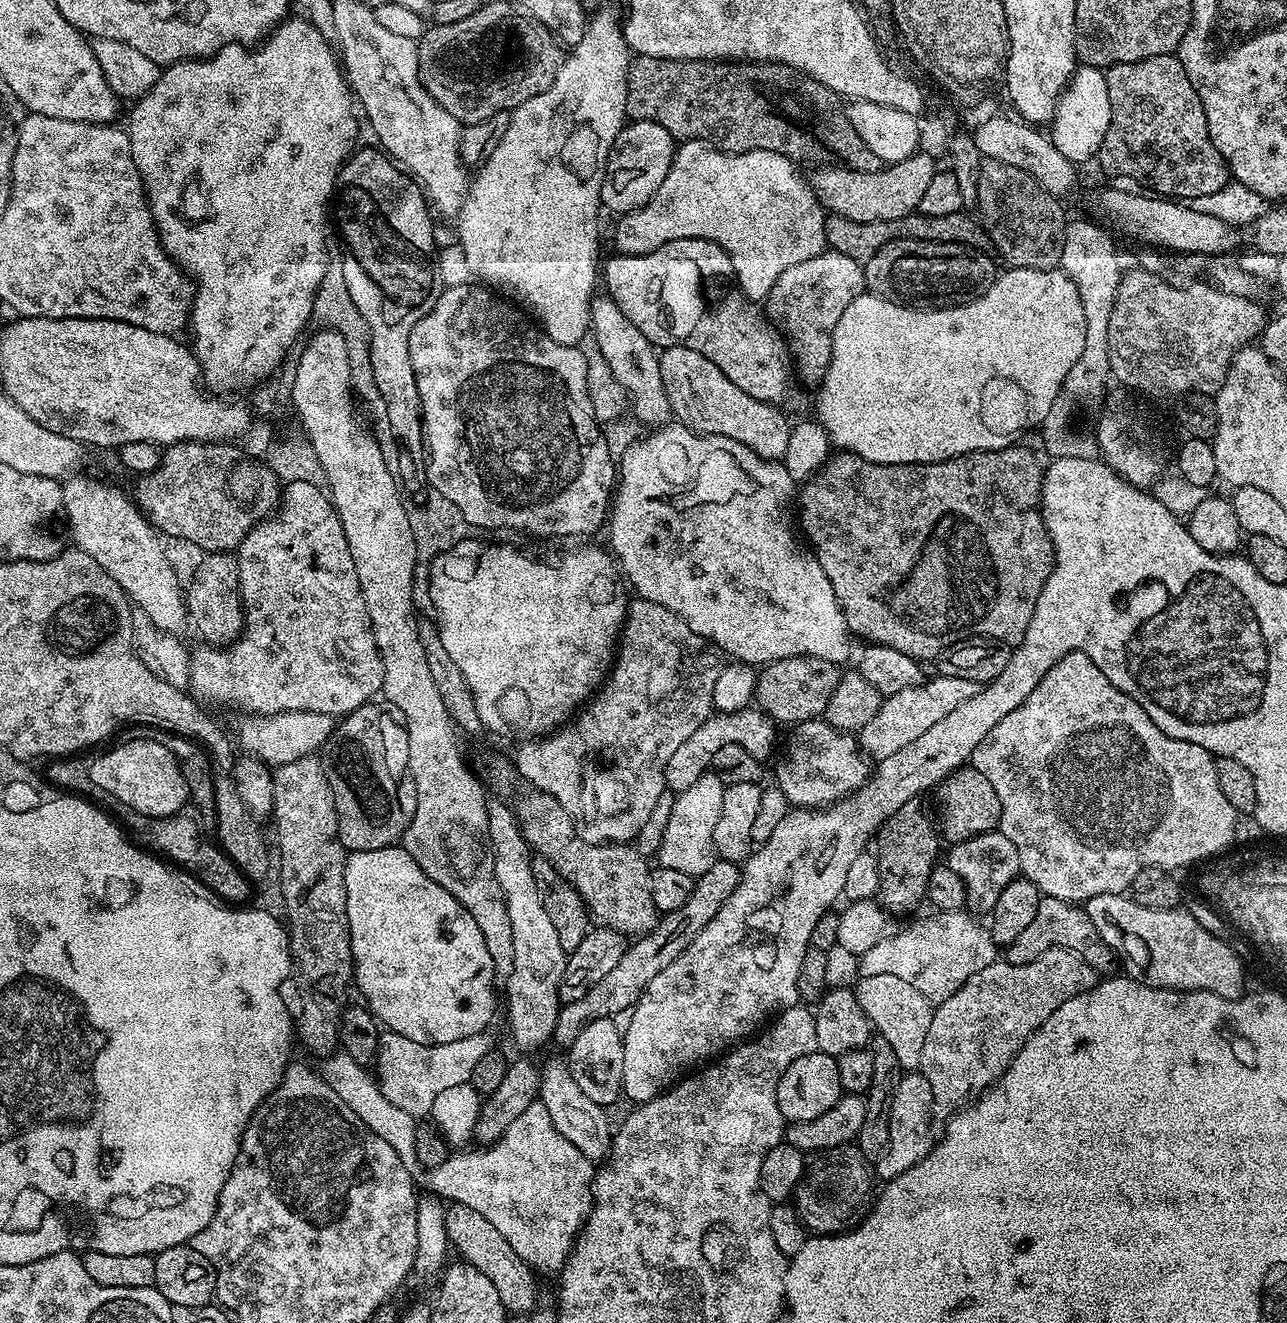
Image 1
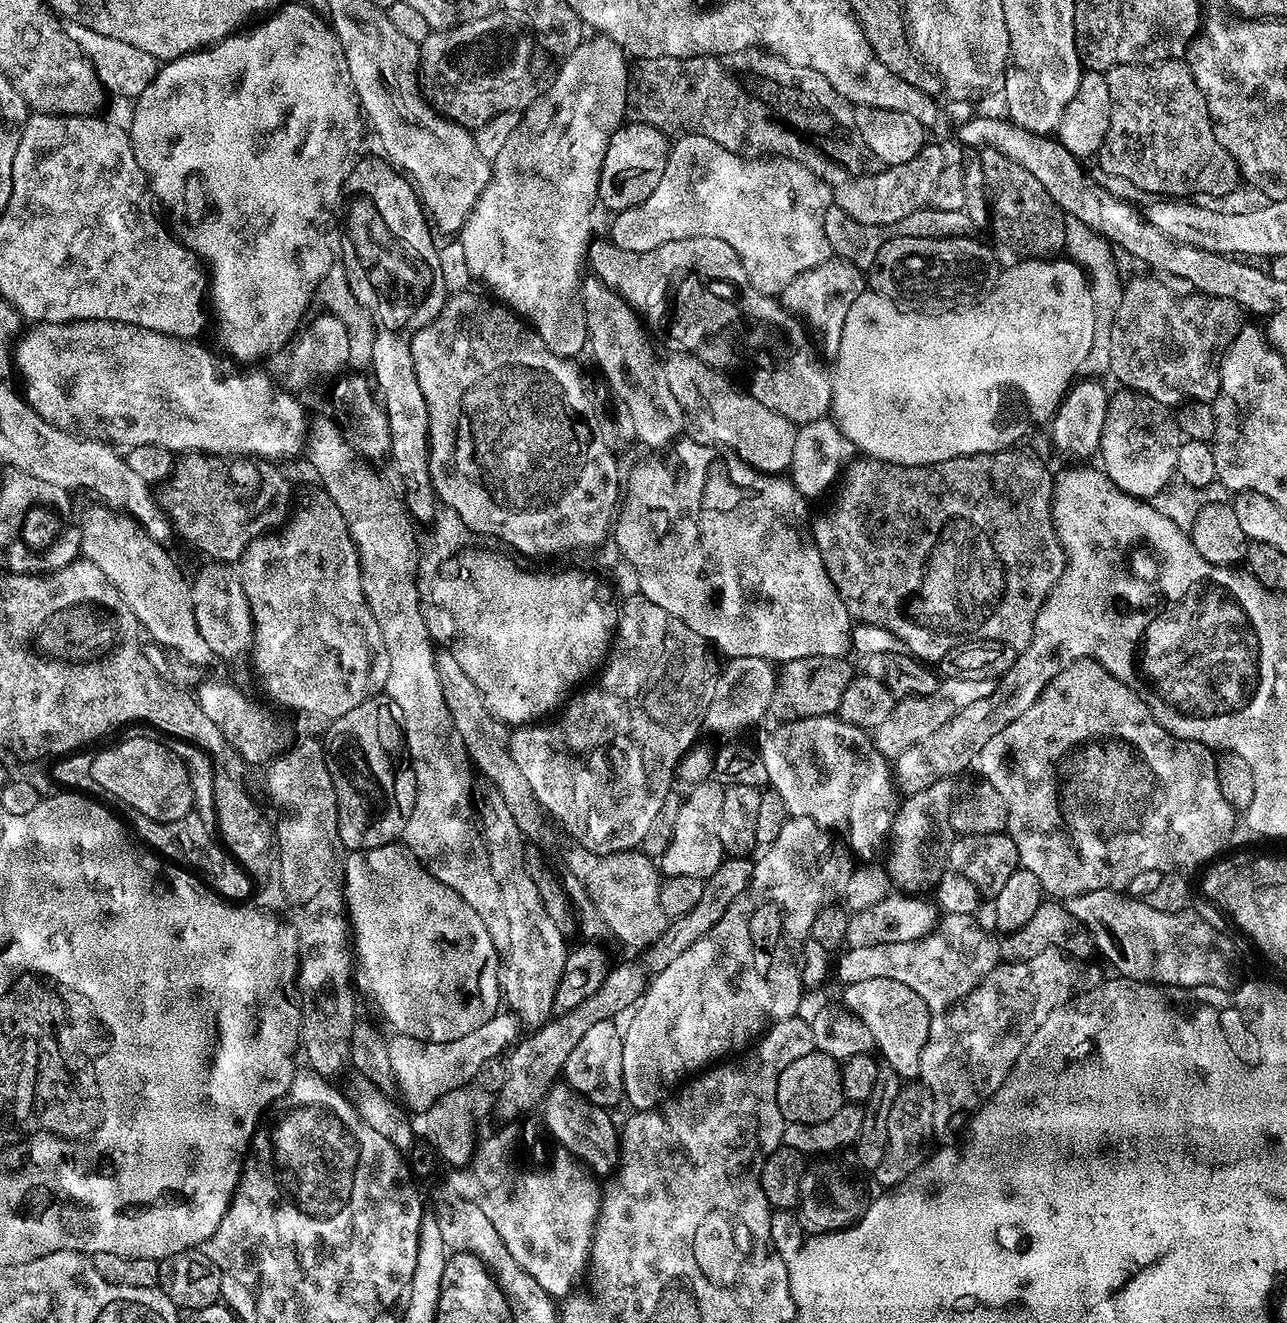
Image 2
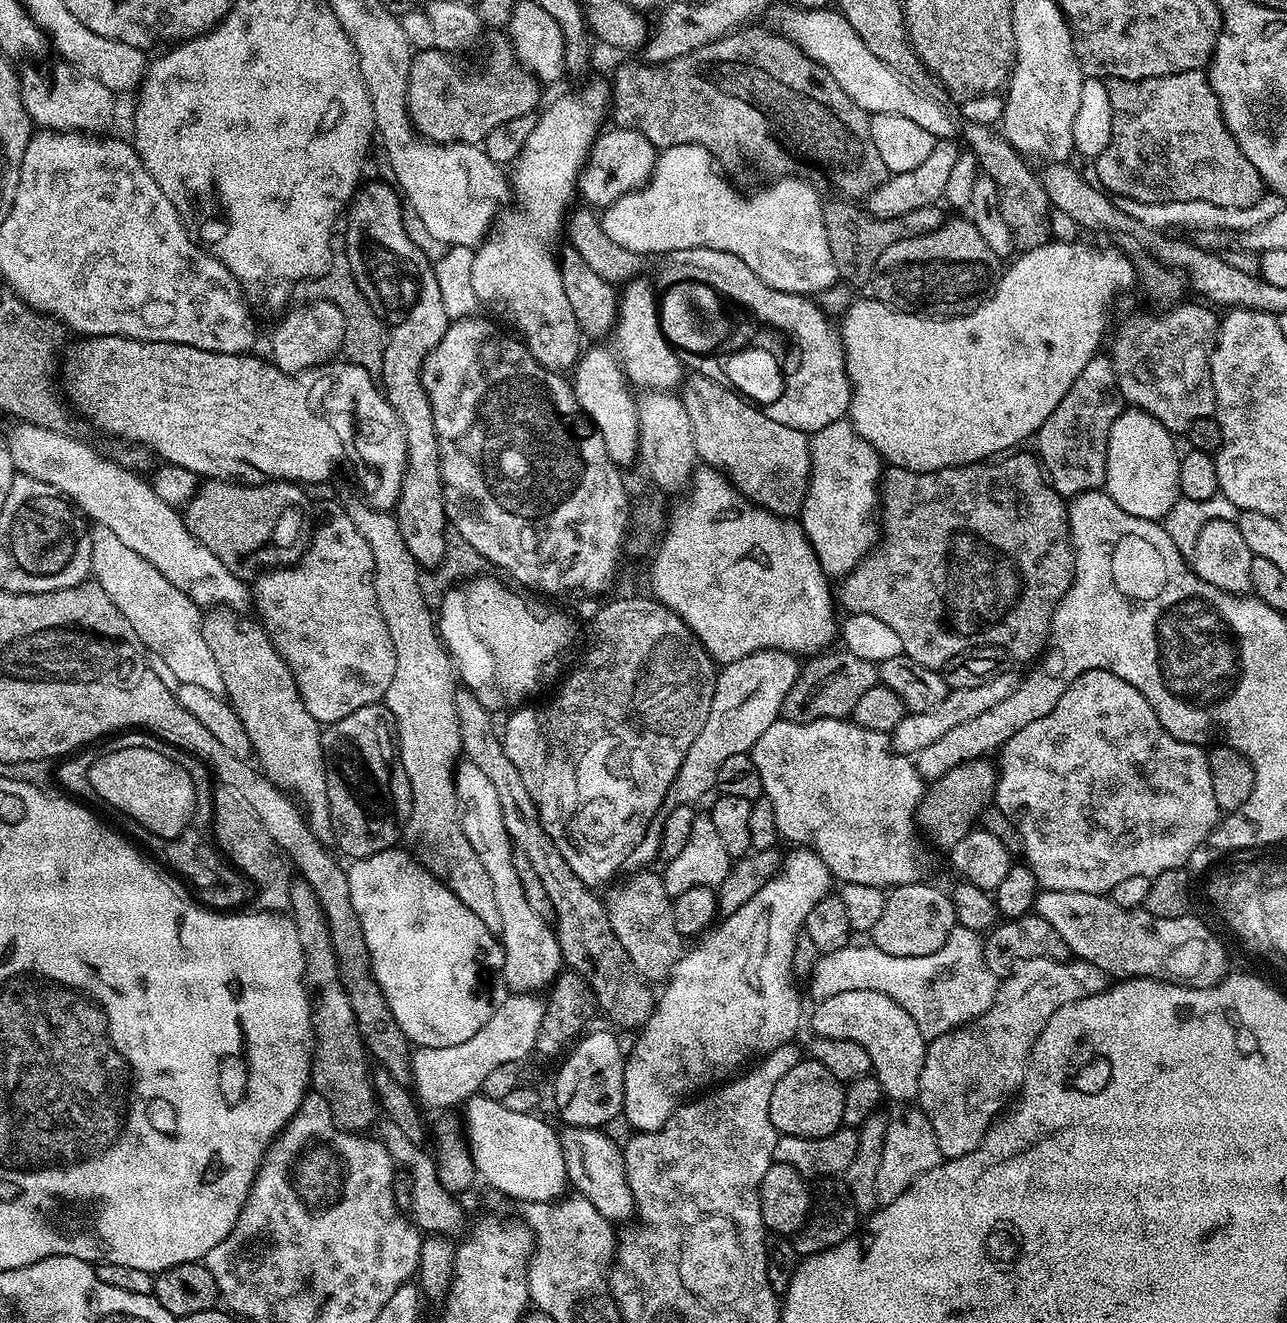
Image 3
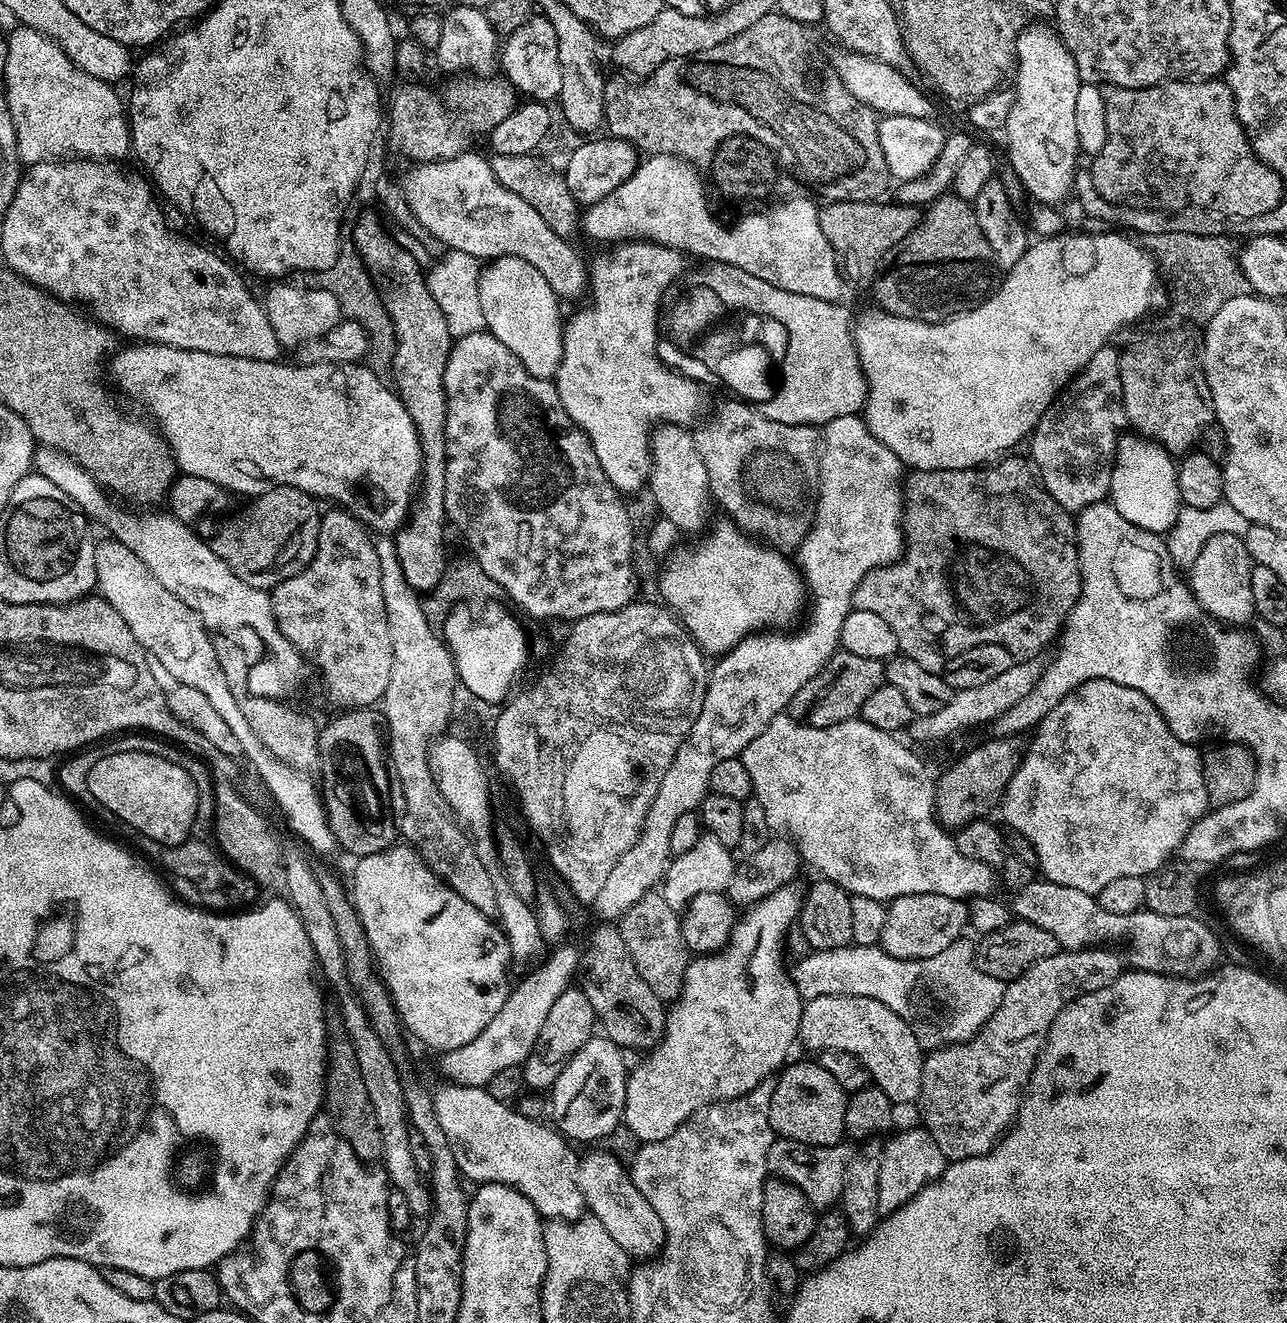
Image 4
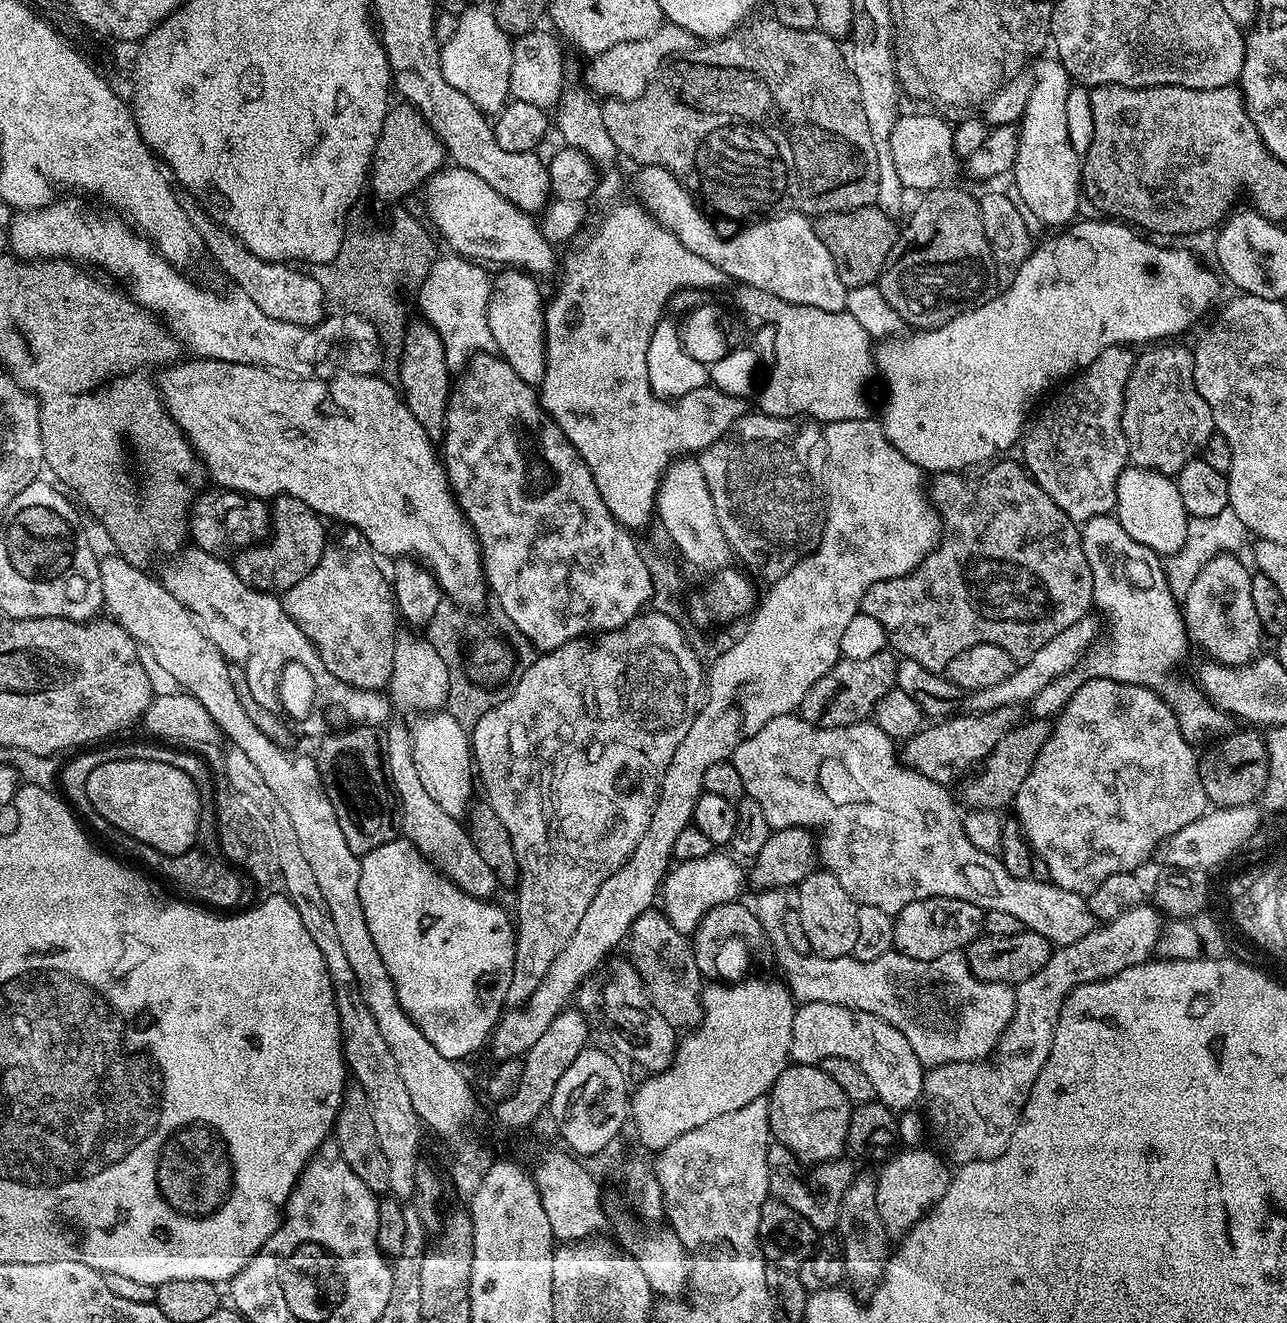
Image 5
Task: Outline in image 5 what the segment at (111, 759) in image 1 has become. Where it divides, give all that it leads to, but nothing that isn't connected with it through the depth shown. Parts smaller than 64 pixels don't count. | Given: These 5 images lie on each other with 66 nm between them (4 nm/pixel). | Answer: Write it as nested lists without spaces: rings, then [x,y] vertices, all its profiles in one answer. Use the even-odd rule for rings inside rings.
[[[147,755],[144,756],[128,756],[123,758],[113,758],[110,762],[102,762],[102,766],[94,766],[94,771],[88,776],[83,777],[82,780],[82,792],[88,800],[92,803],[92,808],[105,820],[108,824],[113,824],[120,832],[125,832],[132,840],[137,840],[140,844],[145,844],[148,850],[161,856],[180,856],[183,852],[193,851],[194,845],[192,844],[196,840],[196,835],[200,832],[200,815],[202,815],[202,809],[200,807],[200,795],[198,790],[194,786],[192,776],[190,774],[182,774],[182,770],[178,770],[178,766],[170,766],[166,762],[161,760],[154,760]]]

